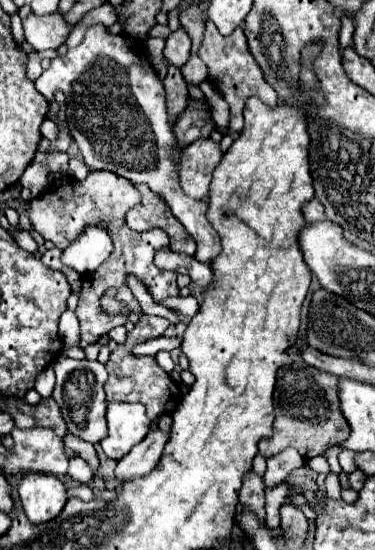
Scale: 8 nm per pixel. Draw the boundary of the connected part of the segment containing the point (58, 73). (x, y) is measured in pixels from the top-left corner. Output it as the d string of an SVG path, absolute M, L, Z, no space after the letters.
M94 24L86 30L80 46L68 50L66 56L58 56L56 60L52 60L50 68L44 70L42 76L36 80L36 88L48 101L52 99L56 90L62 90L66 94L66 124L84 156L86 166L92 170L114 172L118 176L128 178L134 184L148 184L156 194L160 194L166 200L172 214L186 226L186 230L196 240L196 260L210 262L220 252L220 238L206 218L208 204L204 200L194 200L186 196L178 184L178 166L172 160L172 146L176 140L166 118L166 92L154 68L150 66L148 56L144 56L146 52L140 48L140 40L122 34L112 36L106 26Z

